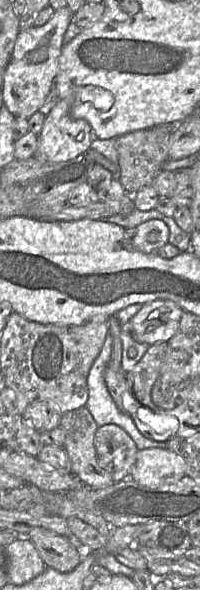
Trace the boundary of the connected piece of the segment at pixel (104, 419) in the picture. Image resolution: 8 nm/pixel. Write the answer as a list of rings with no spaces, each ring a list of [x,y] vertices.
[[[108,332],[98,357],[94,360],[87,377],[88,400],[86,407],[98,427],[115,424],[124,429],[135,442],[138,450],[152,447],[168,449],[168,441],[155,441],[145,437],[132,418],[115,404],[104,381],[104,371],[111,360],[114,337]]]

